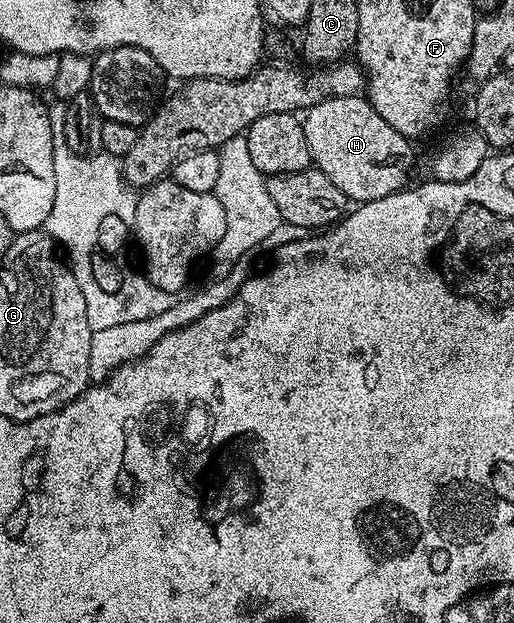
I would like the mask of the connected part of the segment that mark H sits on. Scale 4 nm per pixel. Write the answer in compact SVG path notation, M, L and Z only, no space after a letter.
M364 96L356 97L332 97L326 101L320 101L304 110L303 124L307 135L307 151L309 160L343 195L347 195L350 202L364 203L383 199L392 193L398 193L400 189L406 188L410 180L409 172L413 169L413 149L410 138L404 137L383 115L375 111L375 107Z

